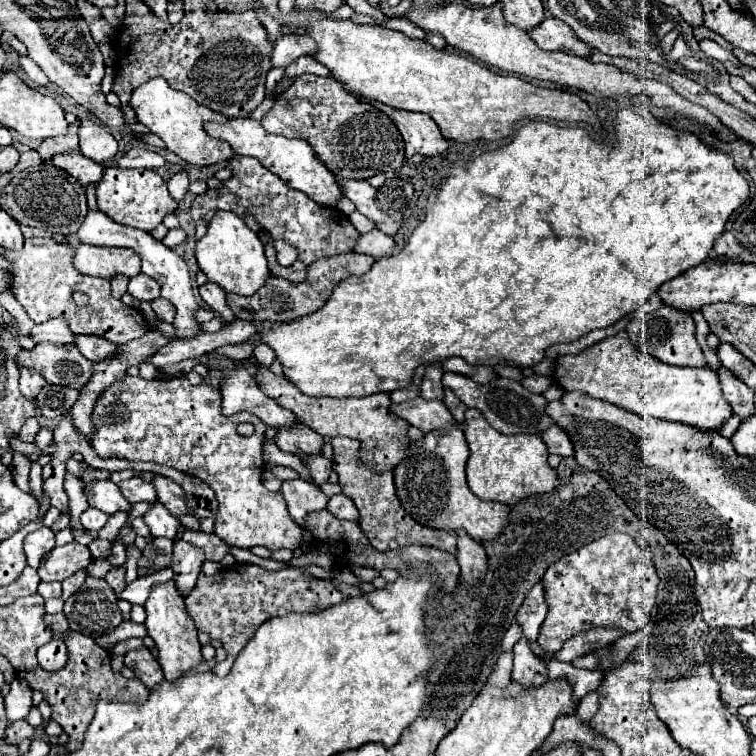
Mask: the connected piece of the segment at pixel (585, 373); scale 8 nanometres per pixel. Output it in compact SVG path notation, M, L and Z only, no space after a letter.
M627 330L605 338L575 356L559 356L553 378L567 392L587 392L597 400L617 404L619 408L641 416L687 422L705 430L719 430L731 416L731 406L725 402L717 374L711 368L669 366L637 350L637 346L629 340Z

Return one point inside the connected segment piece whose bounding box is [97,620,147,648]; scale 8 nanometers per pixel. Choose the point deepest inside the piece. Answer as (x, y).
(128, 629)

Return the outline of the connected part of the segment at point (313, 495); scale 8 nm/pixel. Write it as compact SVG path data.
M291 480L291 482L283 482L281 488L287 508L289 508L289 516L301 526L305 528L305 520L307 514L315 512L315 510L323 510L327 506L327 496L319 490L319 486L315 486L313 482L303 482L303 480Z

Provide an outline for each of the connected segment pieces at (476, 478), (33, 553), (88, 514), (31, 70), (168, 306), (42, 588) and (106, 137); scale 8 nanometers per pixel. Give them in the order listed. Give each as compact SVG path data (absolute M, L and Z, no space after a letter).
M467 408L463 432L469 444L467 482L473 494L483 500L513 504L531 494L543 494L557 486L557 472L547 464L547 446L537 434L501 434L489 426L481 410Z
M41 526L39 530L27 534L27 538L23 542L23 548L27 554L27 564L33 568L40 566L43 554L49 552L53 546L55 546L55 536L53 536L51 528L47 528L47 526Z
M87 508L81 514L81 524L85 526L85 530L93 530L93 532L99 532L107 524L107 520L109 520L109 516L101 514L101 510L97 510L97 508Z
M19 56L19 64L21 64L21 68L25 70L25 74L27 74L33 82L37 82L39 86L47 86L47 84L49 84L49 78L45 78L43 70L41 70L29 56Z
M155 298L155 300L151 302L151 306L153 306L153 310L155 310L155 314L157 314L159 320L163 320L163 322L173 322L173 318L175 318L175 306L173 306L169 300L165 300L165 298Z
M41 582L37 592L43 598L61 598L61 582Z
M83 120L79 124L79 148L83 156L93 162L109 162L117 154L117 140L107 132L105 126Z

